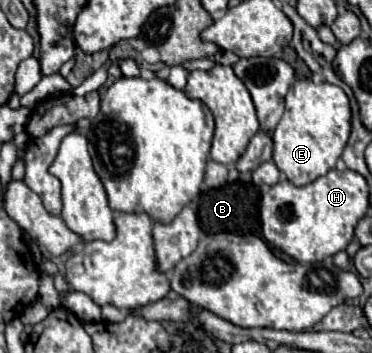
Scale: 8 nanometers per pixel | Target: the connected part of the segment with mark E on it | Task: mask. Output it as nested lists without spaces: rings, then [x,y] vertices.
[[[296,81],[286,95],[286,111],[272,133],[274,163],[284,177],[302,187],[334,169],[350,135],[350,103],[346,93],[330,83]]]

